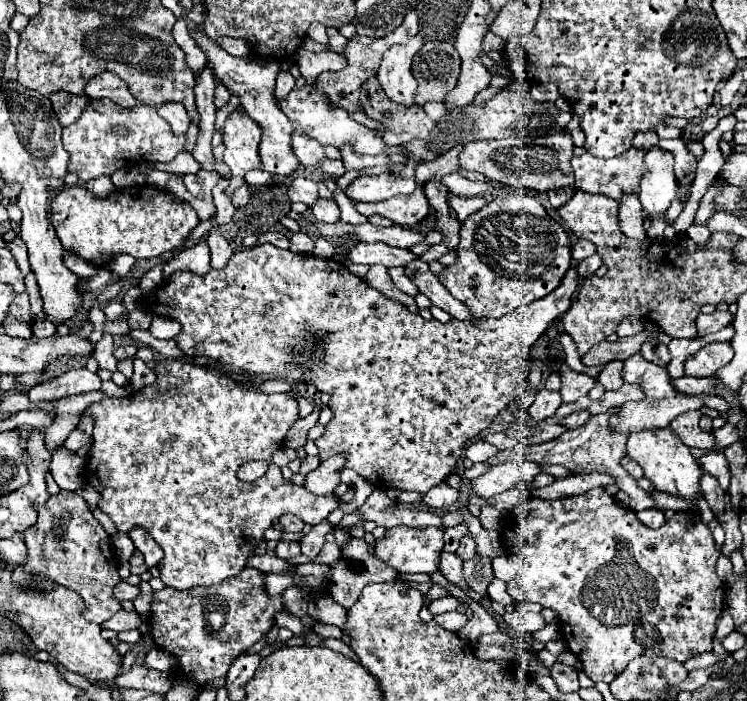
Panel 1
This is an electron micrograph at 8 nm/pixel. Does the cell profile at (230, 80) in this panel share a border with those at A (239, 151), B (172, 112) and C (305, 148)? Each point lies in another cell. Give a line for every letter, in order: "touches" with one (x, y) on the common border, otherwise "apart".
A: touches (260, 137)
B: apart
C: touches (292, 148)

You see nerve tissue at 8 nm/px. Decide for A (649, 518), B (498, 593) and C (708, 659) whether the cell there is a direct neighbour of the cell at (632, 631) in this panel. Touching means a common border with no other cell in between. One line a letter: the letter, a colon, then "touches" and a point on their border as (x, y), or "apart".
A: touches (645, 524)
B: touches (508, 593)
C: touches (697, 654)

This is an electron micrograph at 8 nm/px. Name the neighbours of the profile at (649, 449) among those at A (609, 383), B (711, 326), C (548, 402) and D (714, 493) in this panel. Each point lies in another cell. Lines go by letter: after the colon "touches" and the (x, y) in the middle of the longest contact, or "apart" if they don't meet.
A: apart
B: apart
C: apart
D: touches (699, 484)

